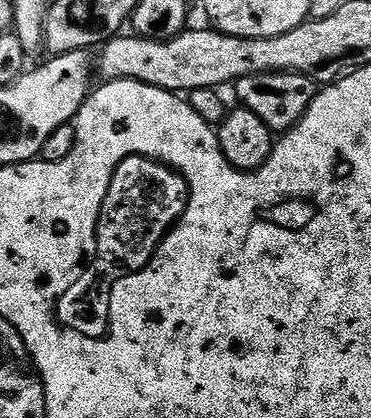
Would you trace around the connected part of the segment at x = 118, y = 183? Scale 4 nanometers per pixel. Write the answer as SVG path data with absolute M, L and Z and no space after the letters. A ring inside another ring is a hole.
M130 156L113 172L112 180L101 203L95 232L95 250L91 260L81 275L71 281L64 289L55 308L55 319L63 328L93 340L102 339L109 331L110 287L109 282L141 272L149 267L153 254L162 243L166 233L181 219L189 200L186 180L177 171L161 161L150 160L144 156Z

